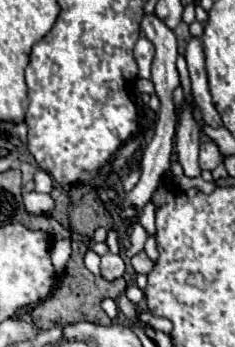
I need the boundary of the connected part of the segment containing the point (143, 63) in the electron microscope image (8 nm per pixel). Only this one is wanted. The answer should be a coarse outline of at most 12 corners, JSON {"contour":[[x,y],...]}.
{"contour":[[145,36],[137,40],[133,54],[139,78],[151,76],[155,48]]}

